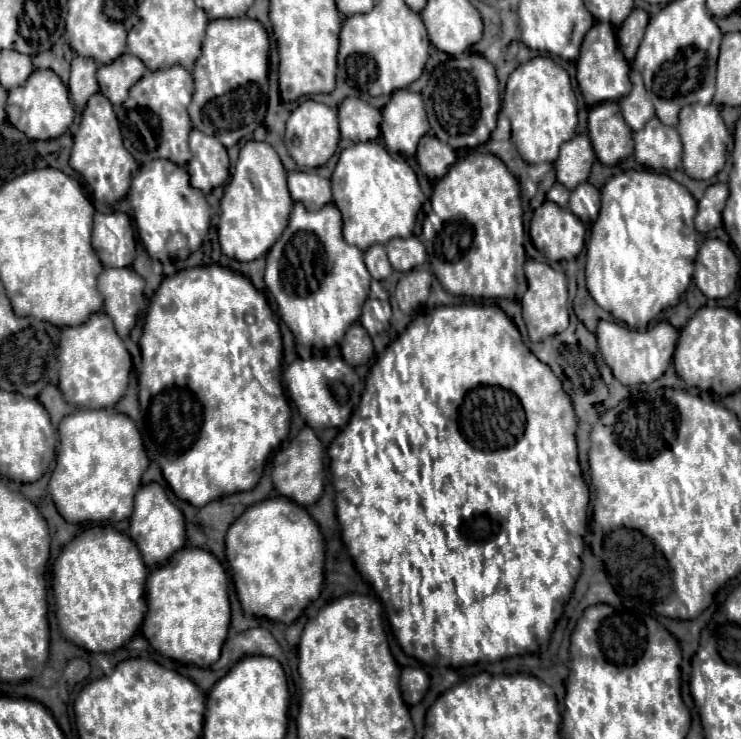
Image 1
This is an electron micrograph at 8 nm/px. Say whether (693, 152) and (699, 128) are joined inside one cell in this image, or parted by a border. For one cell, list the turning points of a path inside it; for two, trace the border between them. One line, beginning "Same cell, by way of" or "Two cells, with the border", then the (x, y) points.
Same cell, by way of (698, 140)

